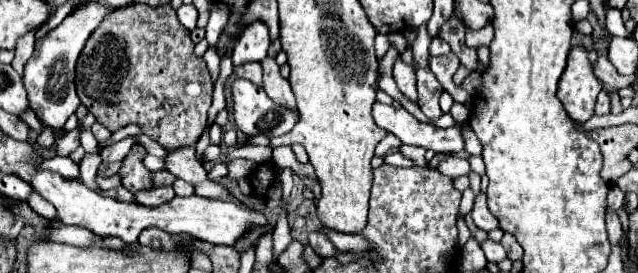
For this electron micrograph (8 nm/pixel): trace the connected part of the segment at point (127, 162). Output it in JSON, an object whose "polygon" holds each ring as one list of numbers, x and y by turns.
{"polygon":[[133,147,131,153,123,159,123,167,119,171,123,187,127,187,131,193,135,193,139,189,153,187,153,183,151,183,151,171,147,171,145,165,141,163,143,155,145,155,143,147]]}

